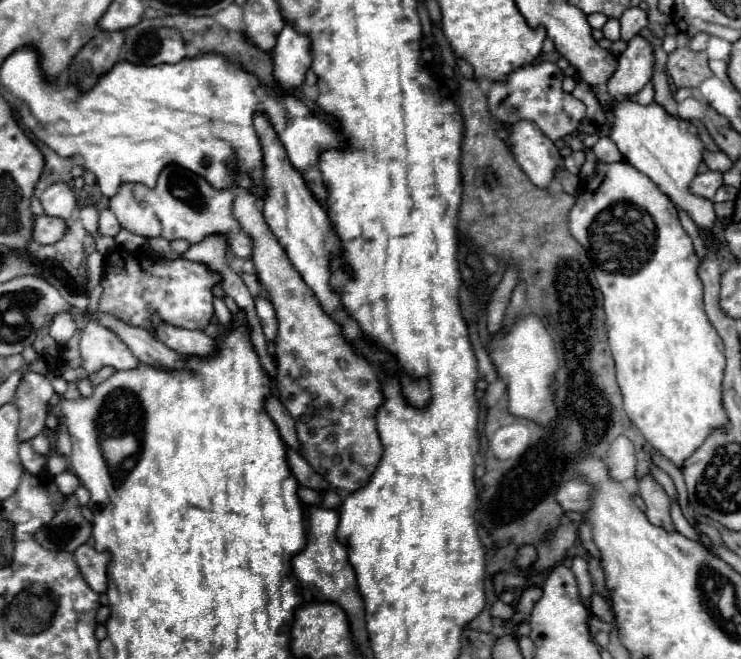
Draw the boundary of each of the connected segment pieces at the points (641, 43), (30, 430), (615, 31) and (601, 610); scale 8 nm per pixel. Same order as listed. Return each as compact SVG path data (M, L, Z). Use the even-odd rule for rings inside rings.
M635 36L627 50L617 58L617 68L607 82L607 92L613 102L633 98L649 80L655 66L655 54L647 40Z
M27 372L17 388L15 394L15 404L19 410L19 440L27 442L35 436L39 436L45 428L45 418L47 418L47 408L49 402L53 400L55 392L49 384L49 380L43 374Z
M607 20L607 24L603 26L603 36L607 38L607 40L611 40L611 42L615 42L615 40L619 40L621 38L621 28L619 28L619 20Z
M599 594L593 596L593 602L591 602L591 614L603 622L613 622L613 612L611 612L611 606L607 600L603 600Z

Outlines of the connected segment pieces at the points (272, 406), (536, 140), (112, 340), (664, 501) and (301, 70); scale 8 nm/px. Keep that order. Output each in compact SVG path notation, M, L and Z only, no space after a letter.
M269 396L265 398L265 408L271 416L271 420L275 422L281 438L285 440L285 444L293 450L299 450L299 442L297 442L297 432L295 432L295 424L293 424L293 418L289 416L289 412L285 410L285 406L279 402L279 398L275 396Z
M525 120L511 124L511 150L523 172L537 188L549 188L555 182L555 170L561 166L561 154L555 144L541 134L535 124Z
M89 320L81 336L81 358L87 374L97 372L103 366L113 366L117 370L137 368L139 360L129 352L127 344L109 328L101 328L97 320Z
M649 474L641 476L637 480L637 484L639 484L639 494L647 506L645 514L647 514L649 522L655 526L661 526L665 530L675 530L671 516L669 516L669 496L661 488L661 484Z
M285 24L281 34L277 36L277 46L273 50L273 76L275 76L275 82L283 90L297 90L305 84L305 74L307 74L309 66L311 66L311 40L307 36L295 32L289 24Z

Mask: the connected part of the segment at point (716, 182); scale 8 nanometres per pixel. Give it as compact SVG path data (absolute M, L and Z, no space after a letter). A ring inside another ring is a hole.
M703 172L699 176L693 178L693 182L689 184L689 192L701 196L701 198L707 198L707 200L713 200L717 188L723 184L723 178L721 178L721 172Z

